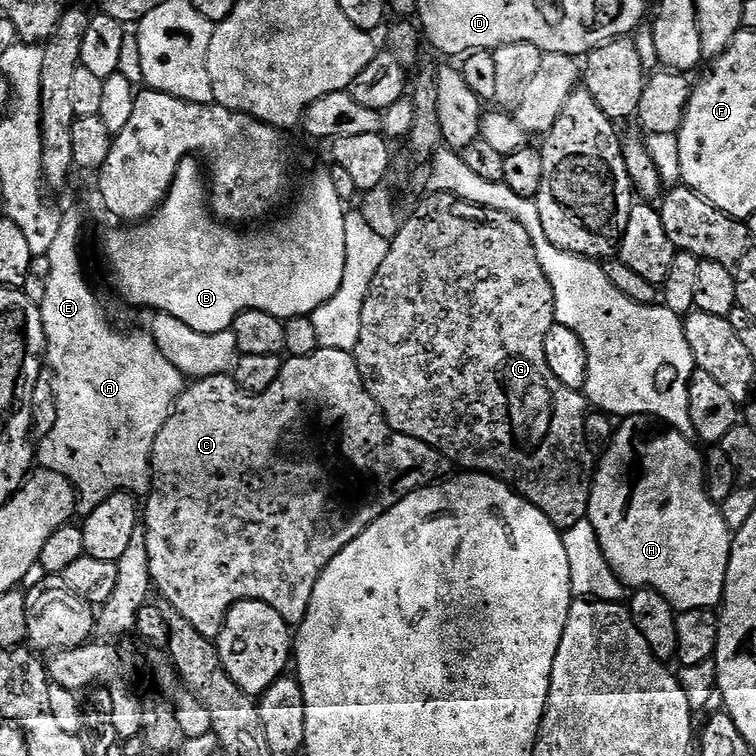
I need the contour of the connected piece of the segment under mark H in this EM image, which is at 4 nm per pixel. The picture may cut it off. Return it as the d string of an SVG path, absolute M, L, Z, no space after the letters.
M626 416L615 425L612 437L603 449L604 457L600 465L594 468L592 493L588 503L587 519L593 524L594 534L600 543L602 554L612 571L625 585L637 588L658 590L677 610L694 610L695 608L715 609L724 598L724 583L728 573L728 560L732 556L733 529L726 526L724 516L720 513L720 504L708 497L708 488L704 485L704 464L700 461L700 452L693 441L687 440L678 430L651 416Z

